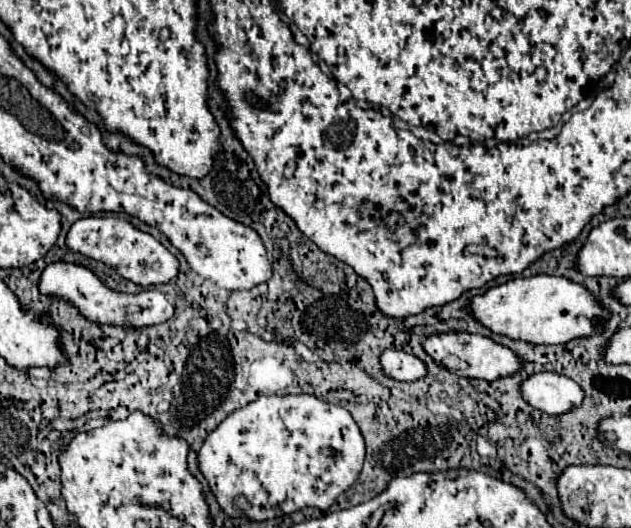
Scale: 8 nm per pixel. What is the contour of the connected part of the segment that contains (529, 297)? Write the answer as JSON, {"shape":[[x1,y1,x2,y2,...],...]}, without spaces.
{"shape":[[554,275,510,279,488,289,486,295,474,297,470,309,494,333,536,345,560,345,578,337,592,337,606,325,606,313,610,313,582,283]]}

